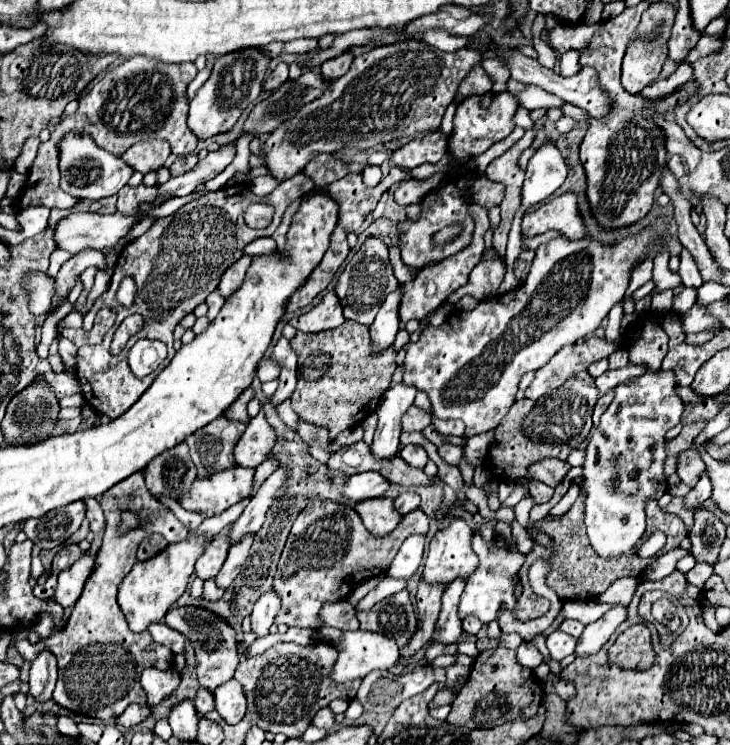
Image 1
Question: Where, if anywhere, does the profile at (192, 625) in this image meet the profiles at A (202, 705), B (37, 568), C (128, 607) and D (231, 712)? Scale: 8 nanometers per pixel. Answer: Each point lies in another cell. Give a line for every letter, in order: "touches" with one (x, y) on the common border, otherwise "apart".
A: touches (207, 689)
B: apart
C: touches (167, 612)
D: touches (221, 685)

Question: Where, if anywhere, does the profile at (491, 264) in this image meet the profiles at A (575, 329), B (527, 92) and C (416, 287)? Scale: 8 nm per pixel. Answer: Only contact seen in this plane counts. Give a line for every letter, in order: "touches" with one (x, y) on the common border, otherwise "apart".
A: touches (489, 297)
B: apart
C: touches (468, 276)

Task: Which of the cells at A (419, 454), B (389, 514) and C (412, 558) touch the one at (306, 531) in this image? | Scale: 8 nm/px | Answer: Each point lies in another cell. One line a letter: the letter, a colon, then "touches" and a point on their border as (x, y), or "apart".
A: apart
B: touches (367, 528)
C: touches (400, 546)

